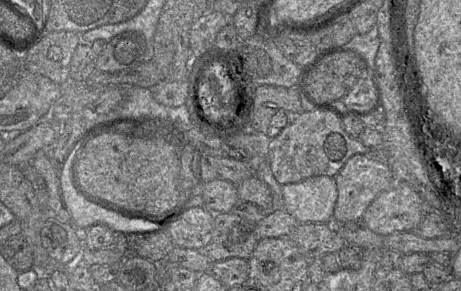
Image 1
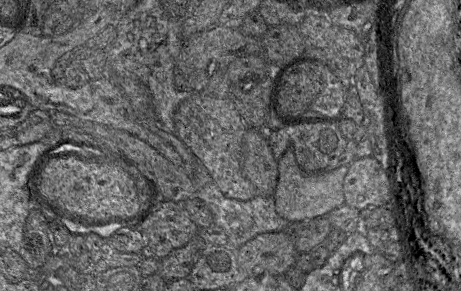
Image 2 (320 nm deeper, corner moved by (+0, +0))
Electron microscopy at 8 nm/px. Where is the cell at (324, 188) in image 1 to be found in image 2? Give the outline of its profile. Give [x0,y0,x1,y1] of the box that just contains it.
[272,148,347,222]

